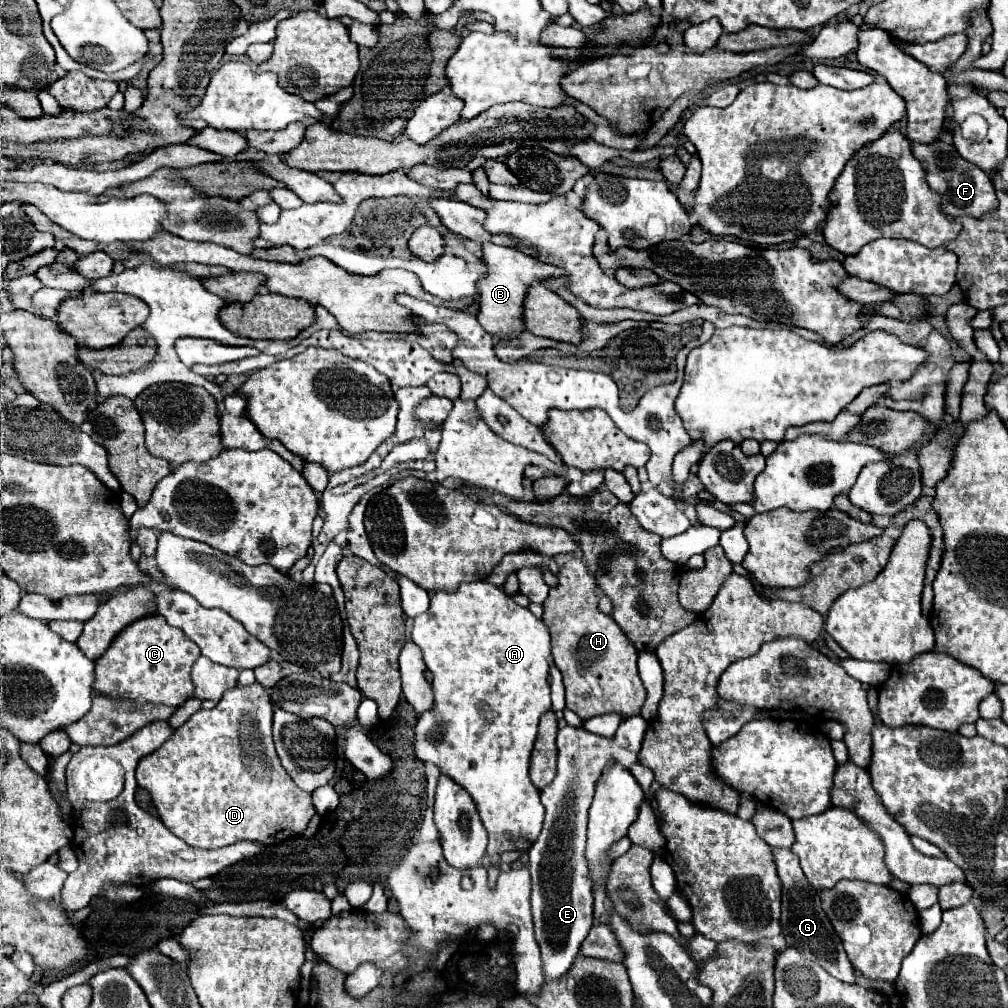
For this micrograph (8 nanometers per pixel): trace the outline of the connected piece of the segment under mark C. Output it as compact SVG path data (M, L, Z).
M152 614L136 620L114 638L106 654L96 660L96 680L92 686L112 698L180 706L192 694L190 670L198 656L198 646L180 628L170 626L164 616Z

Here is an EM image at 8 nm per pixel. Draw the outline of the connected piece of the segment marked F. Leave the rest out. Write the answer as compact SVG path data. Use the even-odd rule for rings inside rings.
M934 140L930 144L912 142L912 152L924 164L928 186L942 196L940 208L946 216L962 216L962 214L980 216L998 206L990 176L986 172L982 172L978 166L964 160L952 144L946 144L942 140Z

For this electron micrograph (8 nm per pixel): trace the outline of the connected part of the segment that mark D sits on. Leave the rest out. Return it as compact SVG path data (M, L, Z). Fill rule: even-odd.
M254 682L250 686L236 686L228 692L224 692L224 696L216 702L216 706L212 710L198 710L196 714L192 714L180 728L174 730L172 738L168 738L160 748L156 748L152 754L148 754L140 760L140 764L136 768L136 780L142 788L146 788L150 792L162 824L172 834L176 834L180 840L184 840L190 846L212 850L212 848L230 846L230 844L236 844L242 840L260 840L264 844L278 844L290 836L298 836L308 826L310 818L316 814L316 808L312 804L312 794L308 794L306 790L300 790L280 764L280 758L278 758L278 754L274 750L274 742L272 742L272 712L274 710L272 710L272 702L270 702L270 692L262 684Z

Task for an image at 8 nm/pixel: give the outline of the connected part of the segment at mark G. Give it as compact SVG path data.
M774 848L774 864L778 868L778 876L782 882L782 934L788 942L790 948L796 948L800 954L804 954L804 958L818 962L828 974L832 974L834 978L842 980L842 982L854 982L854 966L850 964L844 948L842 948L842 940L838 938L836 930L832 928L828 916L822 910L820 904L820 896L816 892L816 888L812 888L798 864L796 854L792 854L790 848Z

